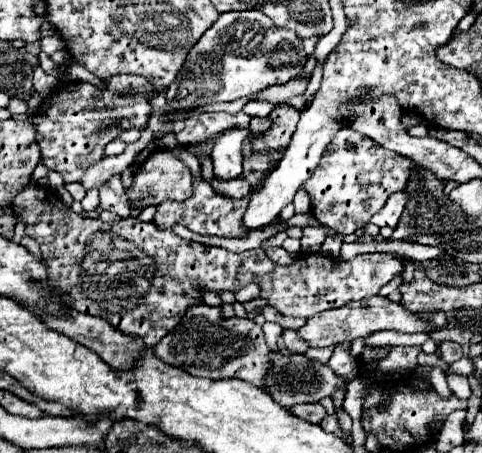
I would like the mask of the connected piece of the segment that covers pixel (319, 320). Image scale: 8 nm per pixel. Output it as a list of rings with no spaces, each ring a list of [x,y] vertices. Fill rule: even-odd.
[[[371,296],[363,298],[359,302],[349,302],[341,308],[331,308],[327,312],[319,312],[313,318],[307,320],[307,324],[297,332],[303,340],[309,342],[309,346],[335,346],[345,340],[355,340],[361,336],[367,336],[377,330],[395,330],[395,332],[431,332],[441,330],[447,326],[447,316],[443,312],[433,312],[431,318],[421,318],[419,314],[407,310],[401,302],[393,302],[383,296]]]

